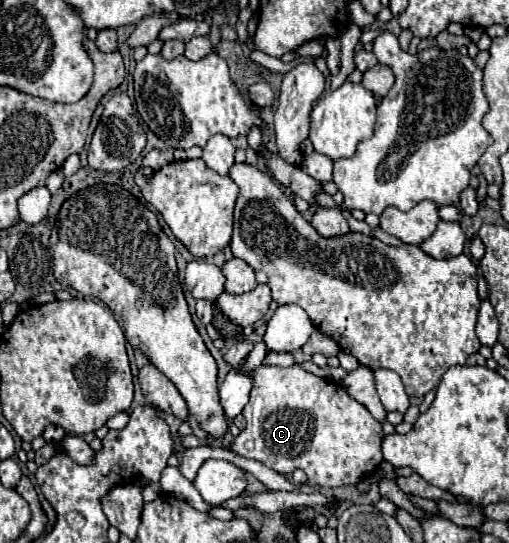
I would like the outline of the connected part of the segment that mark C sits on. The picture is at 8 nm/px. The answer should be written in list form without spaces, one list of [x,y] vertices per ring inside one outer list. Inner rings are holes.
[[[300,365],[256,367],[254,387],[248,405],[242,411],[242,415],[246,417],[246,429],[232,443],[232,451],[242,457],[256,459],[278,473],[294,473],[296,469],[302,469],[308,475],[310,483],[318,487],[358,485],[368,473],[378,469],[384,459],[380,449],[382,427],[370,415],[370,411],[362,403],[352,399],[342,385],[332,381],[328,383],[326,379],[304,371]]]

